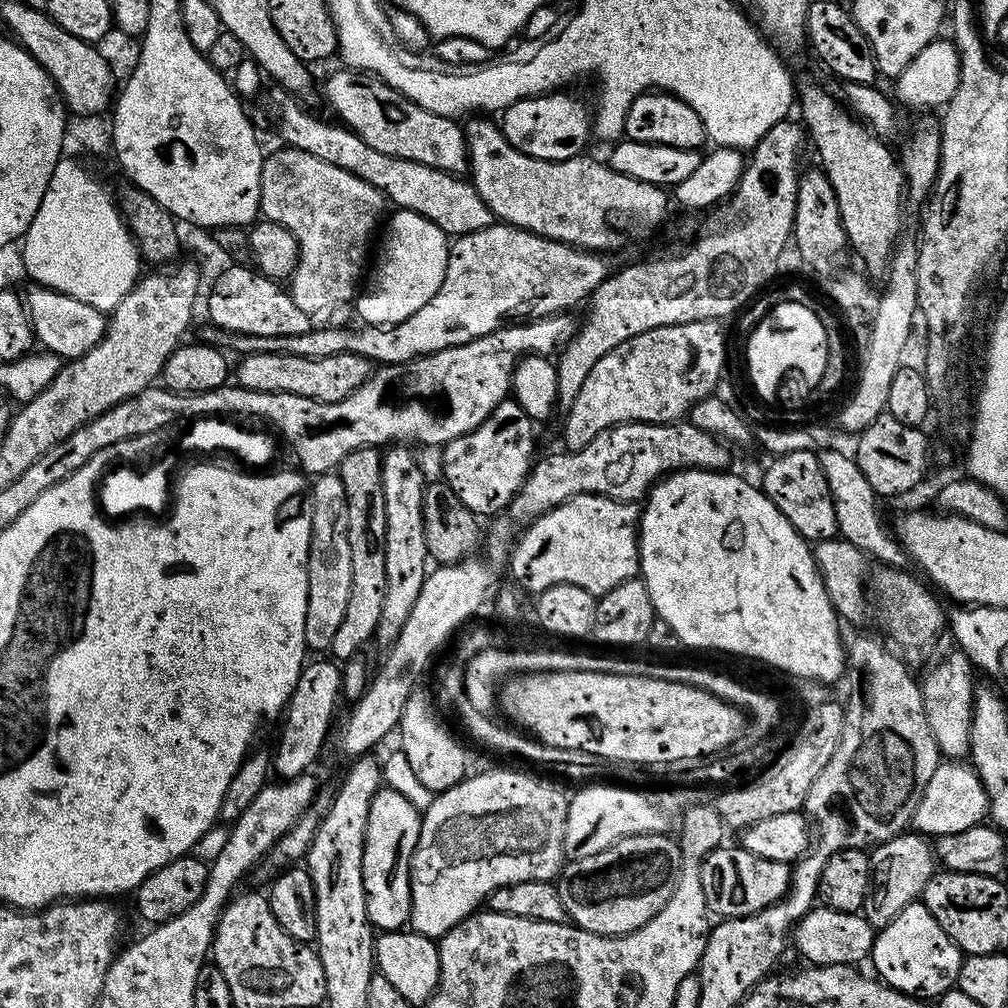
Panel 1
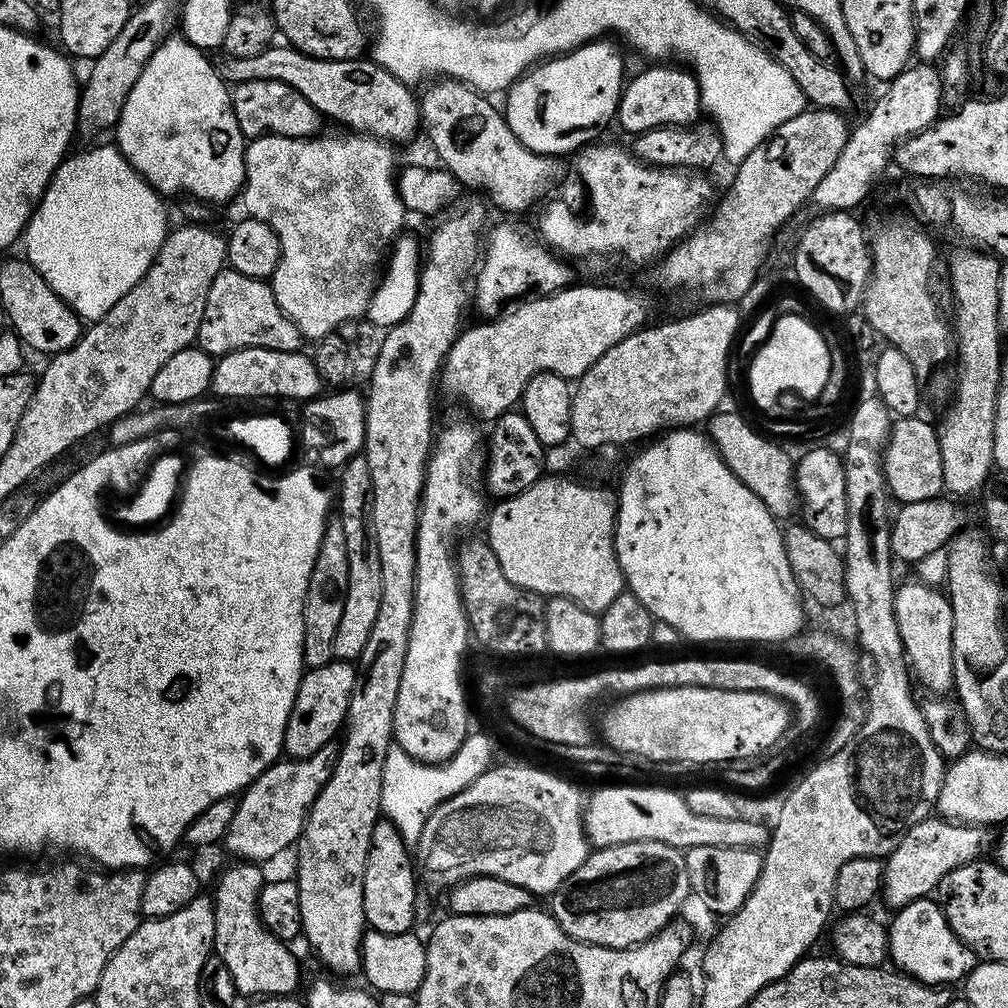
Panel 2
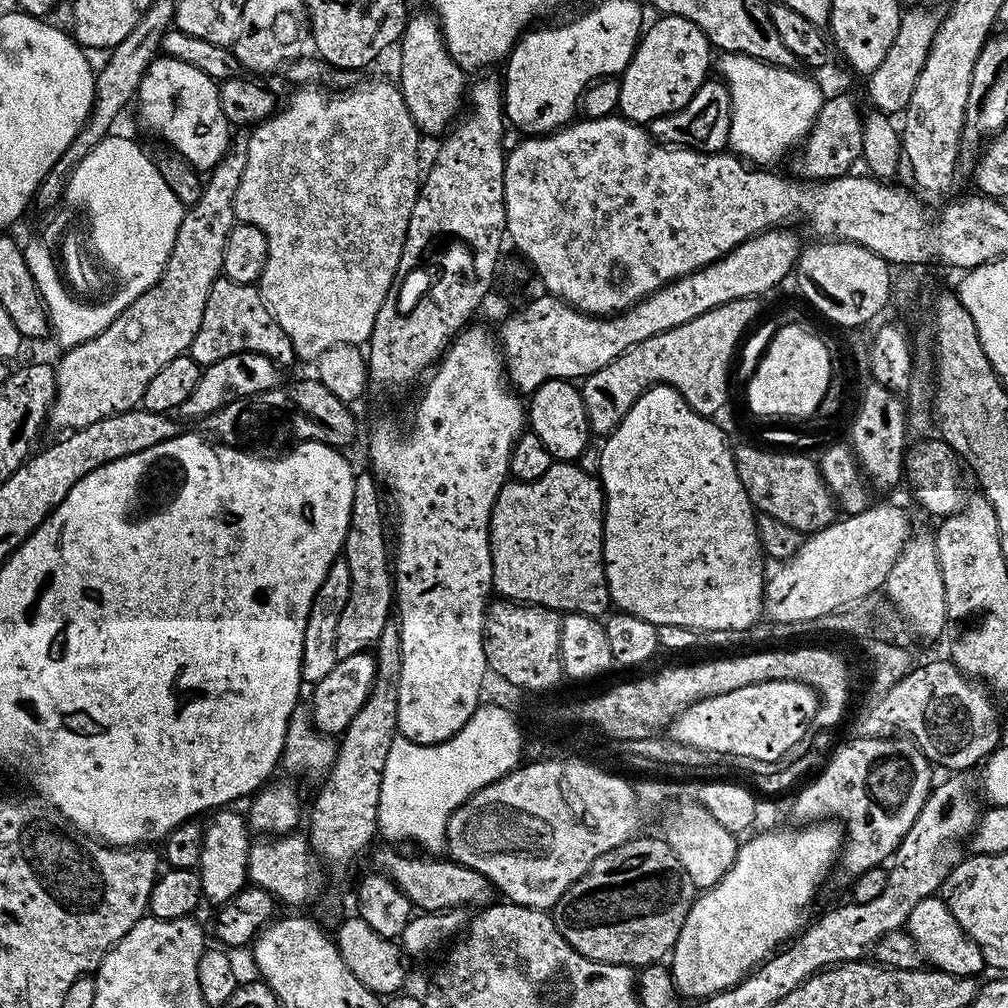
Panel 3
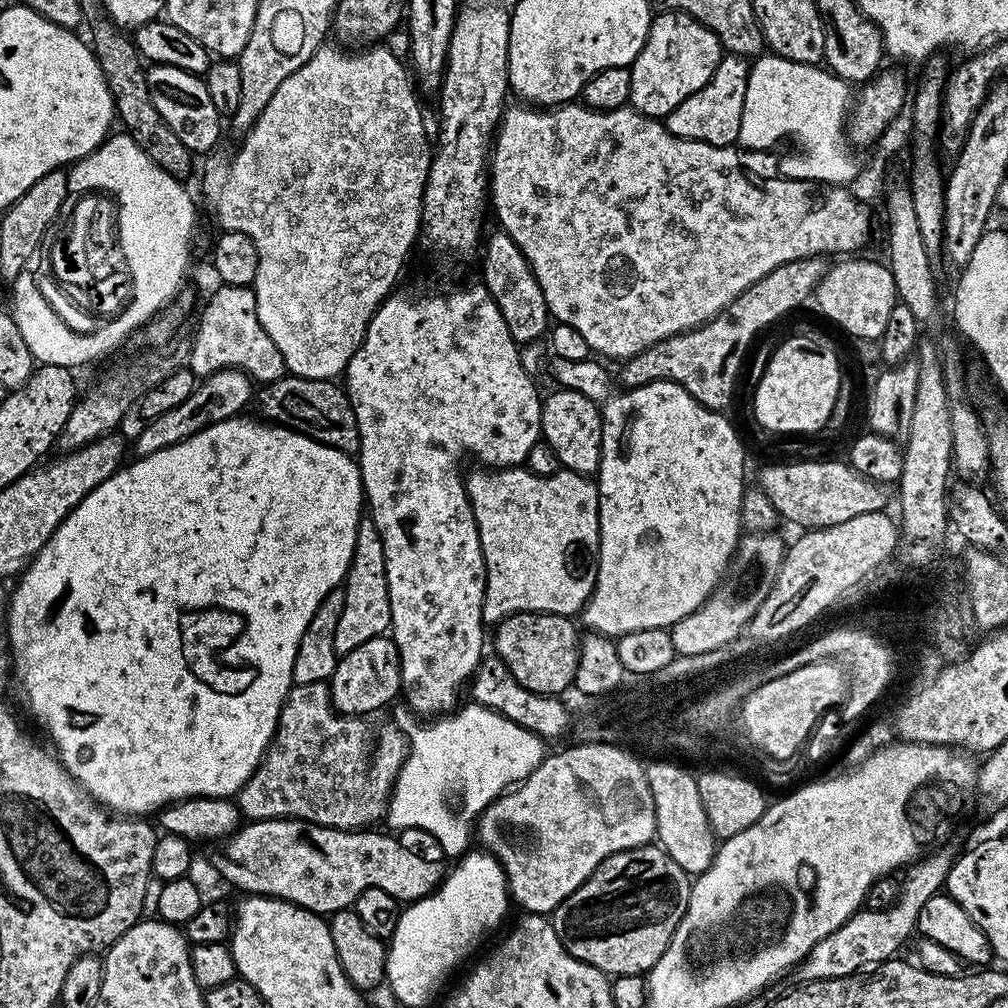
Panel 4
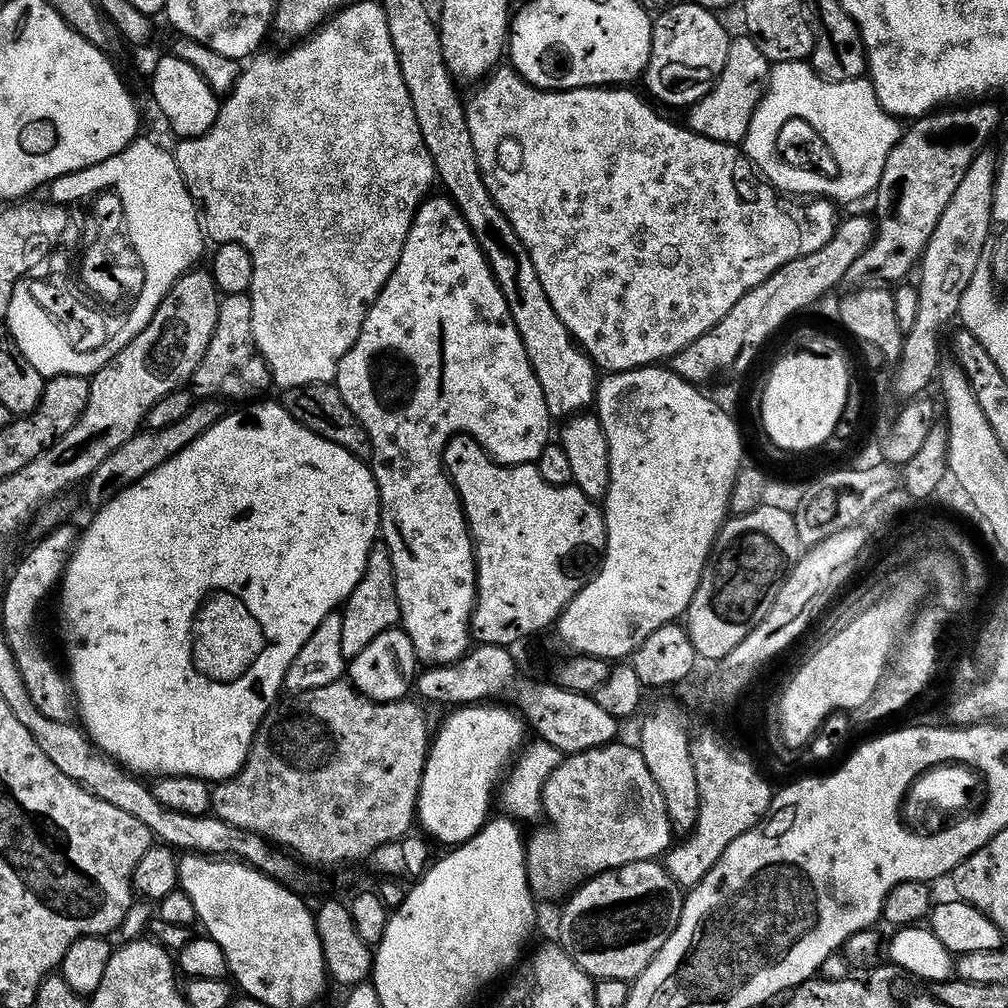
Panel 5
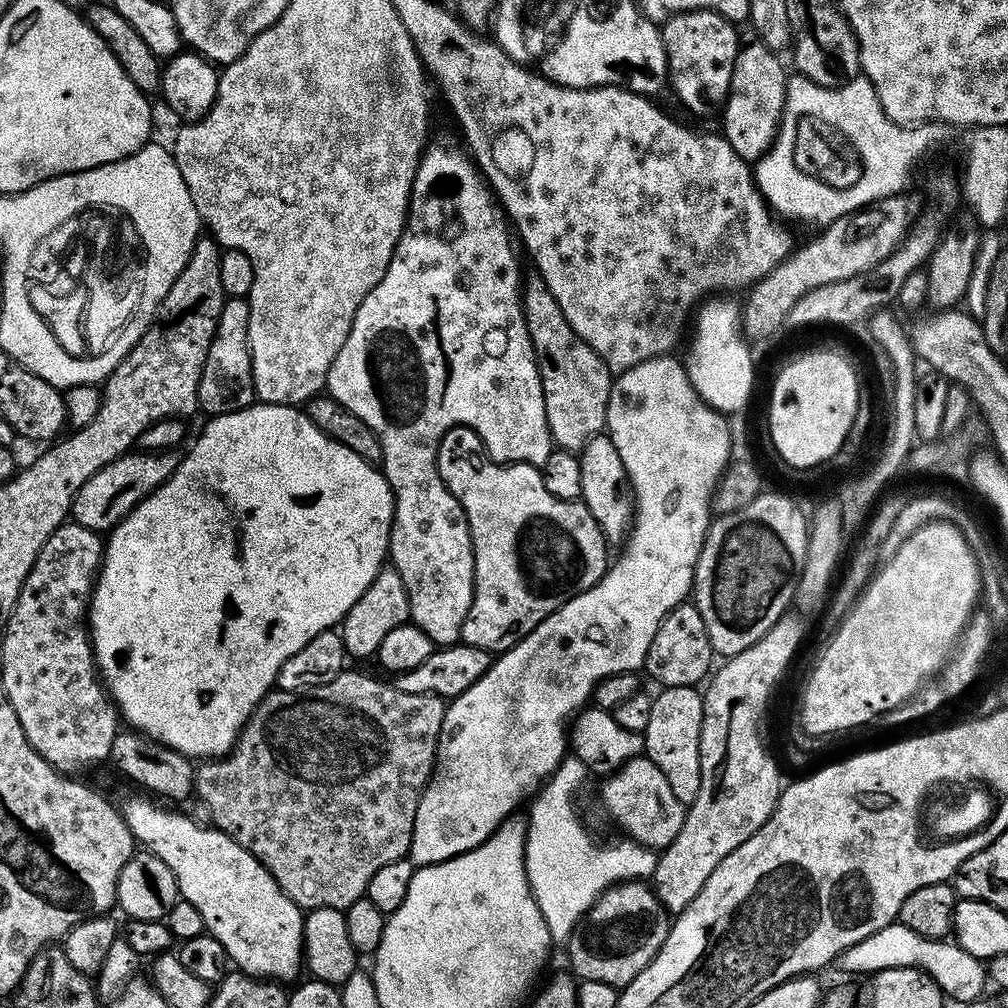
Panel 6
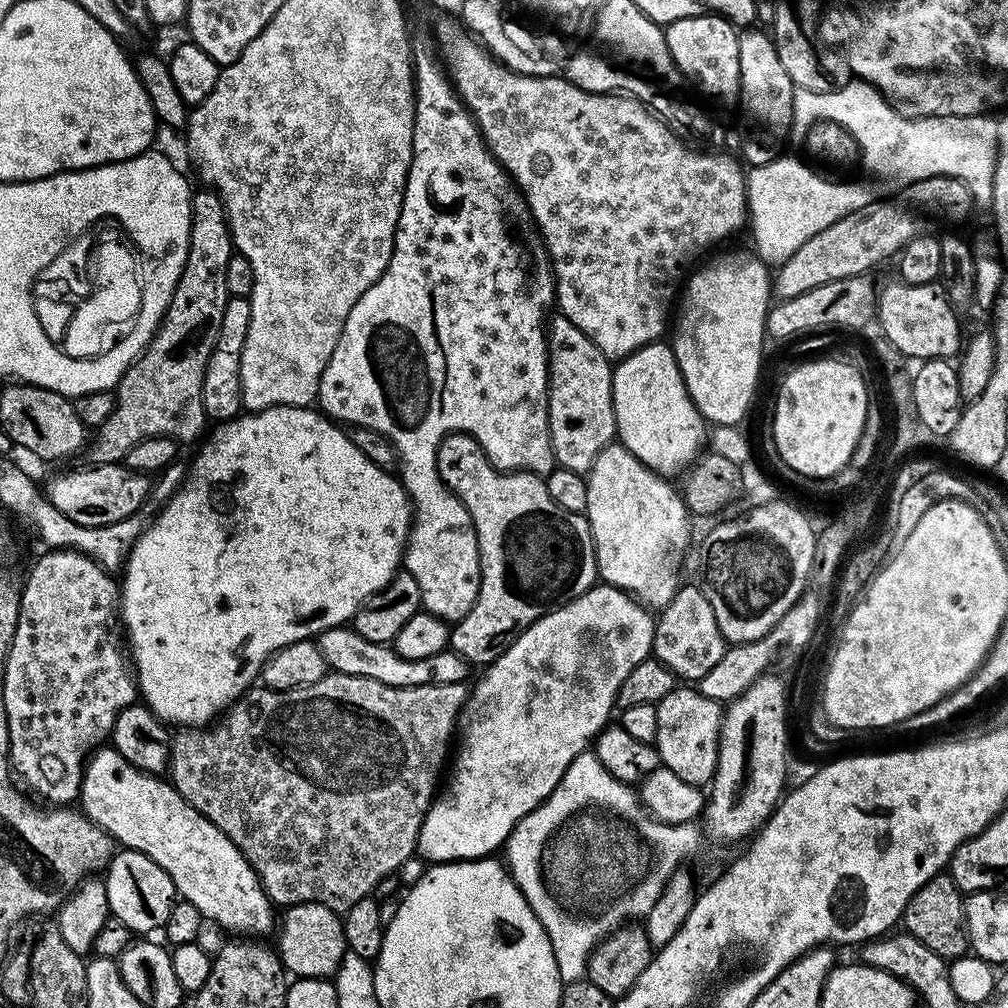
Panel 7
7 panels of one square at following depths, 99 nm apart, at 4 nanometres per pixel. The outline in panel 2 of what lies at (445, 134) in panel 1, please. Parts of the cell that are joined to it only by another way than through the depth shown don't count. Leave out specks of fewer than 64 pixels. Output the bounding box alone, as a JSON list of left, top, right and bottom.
[214,46,422,146]

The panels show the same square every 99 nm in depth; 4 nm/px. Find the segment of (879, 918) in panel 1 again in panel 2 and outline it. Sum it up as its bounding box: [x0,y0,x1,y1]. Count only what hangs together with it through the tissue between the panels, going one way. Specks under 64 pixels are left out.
[882,818,985,910]

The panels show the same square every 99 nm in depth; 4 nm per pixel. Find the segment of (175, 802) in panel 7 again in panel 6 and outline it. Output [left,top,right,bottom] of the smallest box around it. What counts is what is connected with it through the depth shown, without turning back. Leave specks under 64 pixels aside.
[122,794,305,982]

